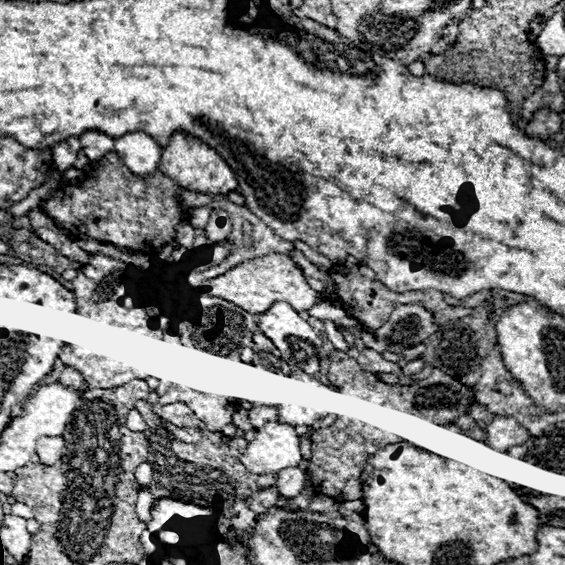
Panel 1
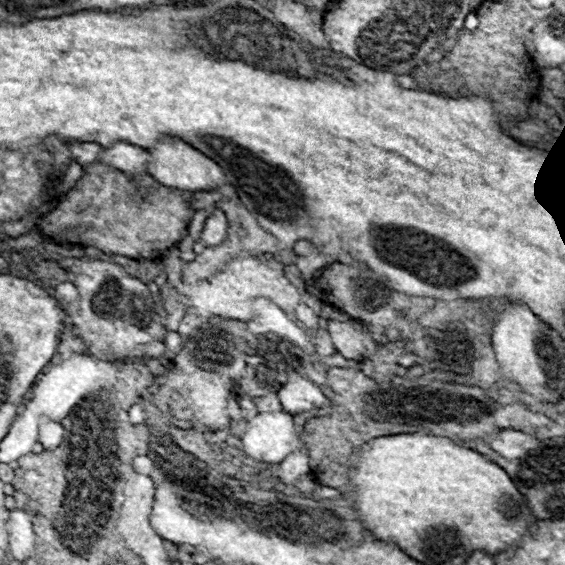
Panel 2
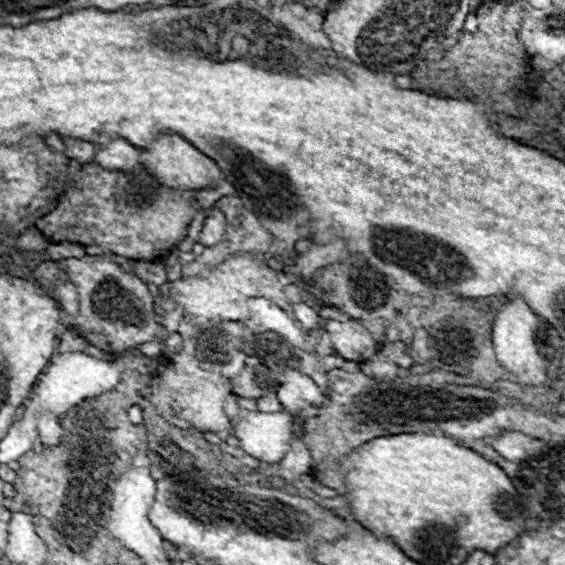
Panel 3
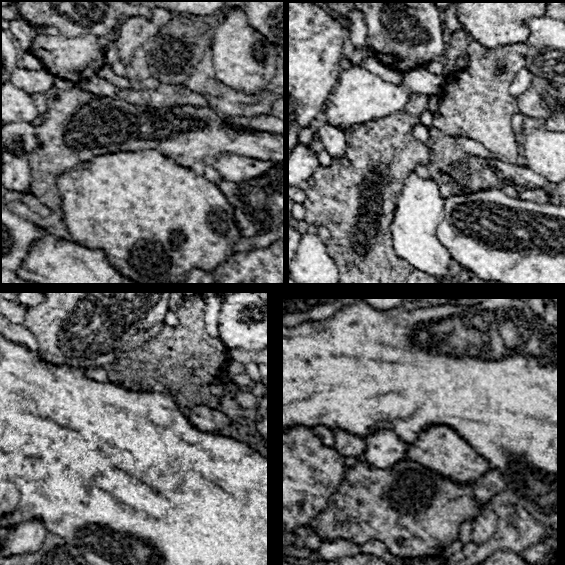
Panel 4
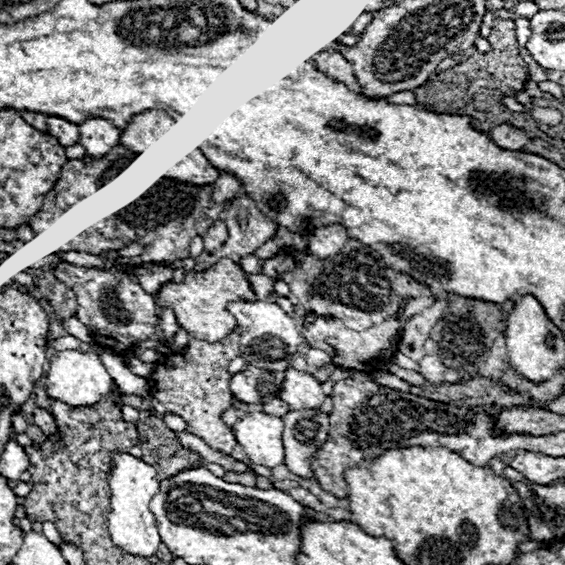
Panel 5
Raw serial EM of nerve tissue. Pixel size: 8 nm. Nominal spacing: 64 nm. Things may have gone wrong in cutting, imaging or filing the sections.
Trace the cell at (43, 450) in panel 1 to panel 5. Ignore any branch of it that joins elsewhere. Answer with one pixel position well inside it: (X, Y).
(47, 423)

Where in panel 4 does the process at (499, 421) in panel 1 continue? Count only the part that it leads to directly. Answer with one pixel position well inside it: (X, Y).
(234, 169)

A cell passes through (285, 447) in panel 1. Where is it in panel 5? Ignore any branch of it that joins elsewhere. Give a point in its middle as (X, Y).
(258, 434)

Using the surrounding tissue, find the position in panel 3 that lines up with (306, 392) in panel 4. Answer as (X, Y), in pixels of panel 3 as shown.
(32, 94)

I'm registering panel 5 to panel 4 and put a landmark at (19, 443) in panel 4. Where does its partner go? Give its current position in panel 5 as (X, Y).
(326, 160)

